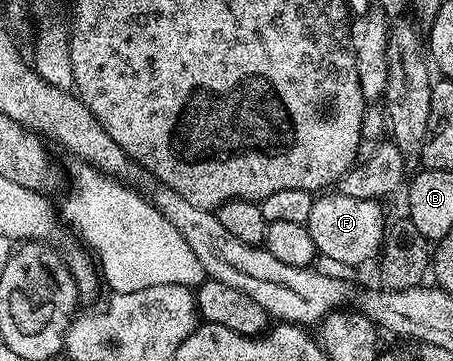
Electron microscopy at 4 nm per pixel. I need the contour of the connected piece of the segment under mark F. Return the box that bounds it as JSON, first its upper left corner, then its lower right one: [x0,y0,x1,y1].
[307,194,387,266]

